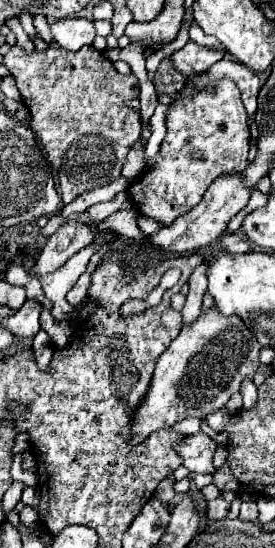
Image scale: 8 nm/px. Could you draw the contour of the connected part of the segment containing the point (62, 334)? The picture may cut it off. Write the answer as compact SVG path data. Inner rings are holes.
M43 307L41 311L41 329L47 332L55 345L64 349L69 338L73 335L74 325L69 320L55 321L50 311Z

